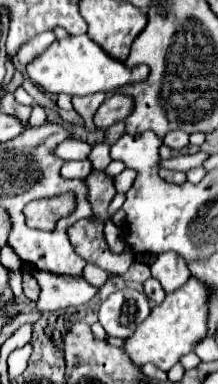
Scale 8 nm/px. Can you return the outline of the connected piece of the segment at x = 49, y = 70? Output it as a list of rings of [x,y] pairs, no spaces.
[[[66,37],[56,39],[42,55],[38,55],[32,63],[26,65],[28,77],[42,91],[52,95],[88,95],[88,93],[110,93],[118,87],[124,87],[130,81],[142,81],[148,75],[148,67],[140,65],[128,69],[122,61],[108,57],[102,47],[98,47],[90,37]]]

